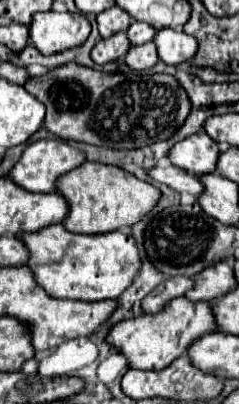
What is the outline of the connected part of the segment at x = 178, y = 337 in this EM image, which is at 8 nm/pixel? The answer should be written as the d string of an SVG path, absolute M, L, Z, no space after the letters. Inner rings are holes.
M184 296L178 300L170 300L170 308L166 312L156 314L144 314L138 318L122 320L110 328L106 334L106 342L118 350L122 356L126 356L128 368L138 370L162 370L172 360L176 360L180 354L186 352L186 348L200 336L216 330L214 316L210 312L208 302L190 302Z

